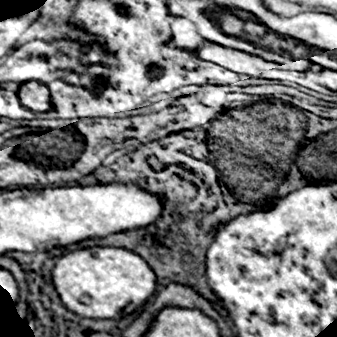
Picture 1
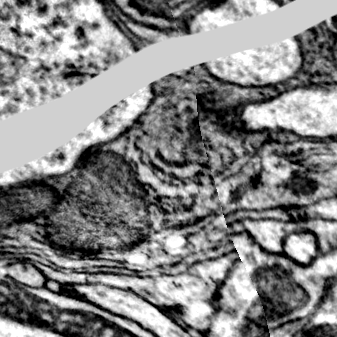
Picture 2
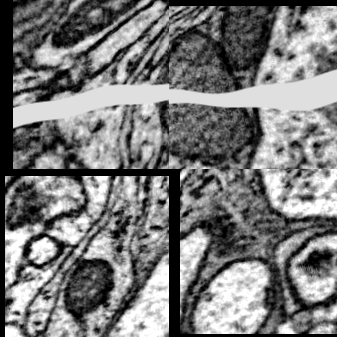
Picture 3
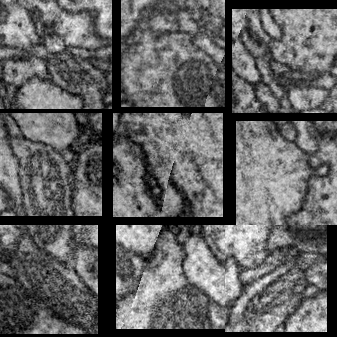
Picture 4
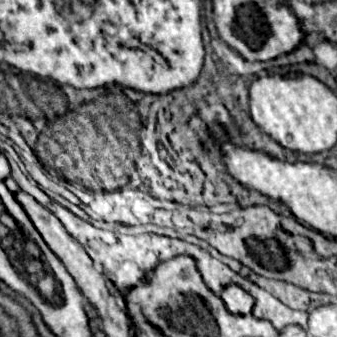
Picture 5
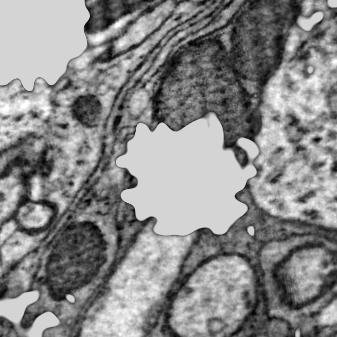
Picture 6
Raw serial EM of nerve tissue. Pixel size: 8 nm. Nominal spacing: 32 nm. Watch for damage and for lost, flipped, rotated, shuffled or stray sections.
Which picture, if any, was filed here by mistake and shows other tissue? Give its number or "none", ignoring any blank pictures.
4

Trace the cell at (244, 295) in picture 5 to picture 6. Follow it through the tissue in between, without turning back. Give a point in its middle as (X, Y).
(33, 216)

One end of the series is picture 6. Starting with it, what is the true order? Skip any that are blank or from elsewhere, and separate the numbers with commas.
6, 1, 3, 5, 2

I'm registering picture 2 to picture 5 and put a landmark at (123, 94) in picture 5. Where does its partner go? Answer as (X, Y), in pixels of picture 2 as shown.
(99, 153)

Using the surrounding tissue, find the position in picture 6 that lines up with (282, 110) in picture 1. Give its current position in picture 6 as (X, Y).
(191, 54)

